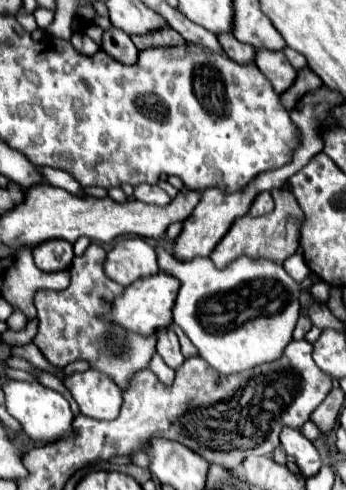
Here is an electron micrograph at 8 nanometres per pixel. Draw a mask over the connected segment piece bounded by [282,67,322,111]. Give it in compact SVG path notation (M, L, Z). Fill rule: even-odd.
M308 67L298 71L298 79L296 83L290 87L290 91L284 91L282 93L282 101L284 101L284 107L288 111L294 109L294 105L308 93L308 91L314 91L322 87L322 79L318 79L318 75L314 75L314 71L310 71Z

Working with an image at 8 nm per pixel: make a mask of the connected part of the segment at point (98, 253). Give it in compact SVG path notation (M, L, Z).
M90 243L84 255L74 257L70 267L70 285L64 291L58 291L58 293L38 291L36 307L38 307L40 325L38 325L38 335L34 337L34 343L52 365L66 367L76 359L86 359L90 361L92 367L110 375L124 389L134 371L148 367L150 355L154 355L156 351L154 349L156 337L134 335L120 327L114 327L108 323L102 325L98 321L98 315L110 309L112 299L124 291L122 285L106 277L102 269L104 257L106 257L106 251L98 243Z

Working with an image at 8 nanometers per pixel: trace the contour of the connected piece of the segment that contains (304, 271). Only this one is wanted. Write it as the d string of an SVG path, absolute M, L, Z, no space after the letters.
M294 253L292 257L288 257L284 261L284 269L298 283L302 283L304 277L310 273L310 269L308 269L308 265L306 265L306 261L304 261L304 257L300 253Z

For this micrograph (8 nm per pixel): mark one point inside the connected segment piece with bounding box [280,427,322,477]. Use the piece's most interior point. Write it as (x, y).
(307, 458)

